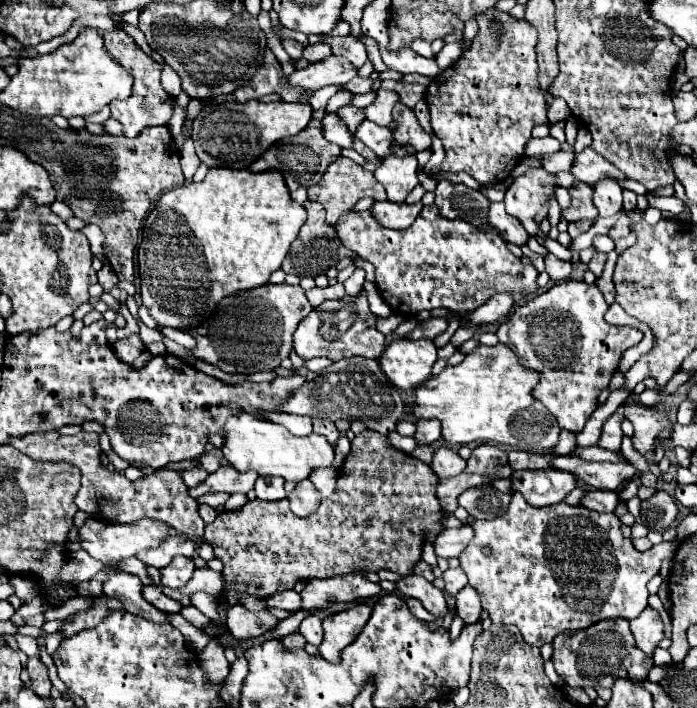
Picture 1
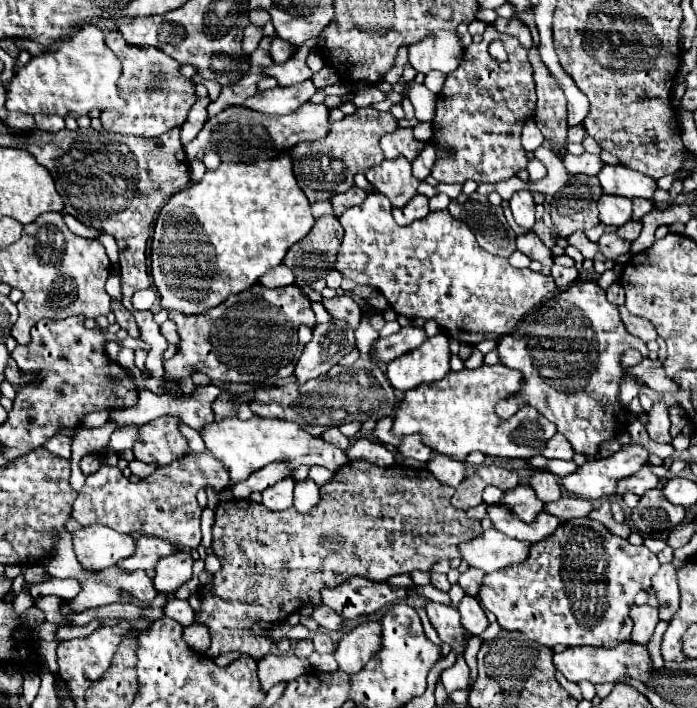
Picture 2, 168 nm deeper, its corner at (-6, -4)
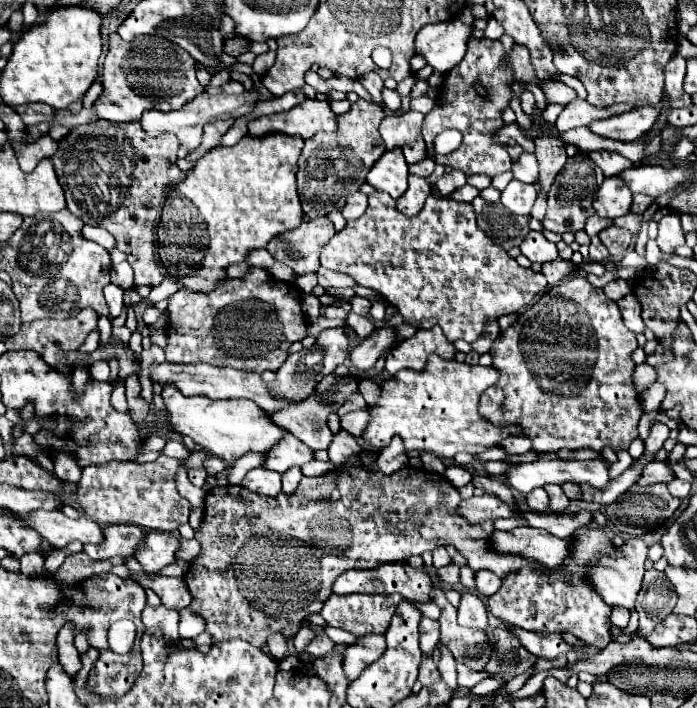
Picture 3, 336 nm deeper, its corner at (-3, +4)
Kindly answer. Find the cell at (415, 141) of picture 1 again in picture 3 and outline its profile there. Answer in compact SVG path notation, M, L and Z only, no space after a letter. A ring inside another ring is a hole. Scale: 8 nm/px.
M425 158L423 162L419 162L419 164L415 164L415 166L409 166L409 172L415 174L415 176L419 176L419 178L431 176L433 170L435 170L435 162L433 162L431 158Z

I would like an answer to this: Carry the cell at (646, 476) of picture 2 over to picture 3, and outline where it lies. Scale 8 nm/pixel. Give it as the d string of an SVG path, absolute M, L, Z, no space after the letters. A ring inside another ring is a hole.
M651 462L645 466L639 484L669 484L671 480L675 480L675 472L665 464L665 462Z

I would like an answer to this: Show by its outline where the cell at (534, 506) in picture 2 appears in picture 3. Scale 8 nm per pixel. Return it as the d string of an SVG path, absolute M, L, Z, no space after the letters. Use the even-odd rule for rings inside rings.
M491 494L461 500L457 512L459 512L459 516L463 516L471 524L479 524L479 522L485 522L485 520L495 520L495 518L515 516L511 506L503 504L499 498L495 498Z

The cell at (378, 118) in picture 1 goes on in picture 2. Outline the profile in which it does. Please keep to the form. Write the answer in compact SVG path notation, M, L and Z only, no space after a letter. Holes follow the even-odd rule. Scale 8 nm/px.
M418 122L416 126L408 126L414 130L414 136L418 136L418 140L426 142L426 140L432 140L432 126L428 122Z

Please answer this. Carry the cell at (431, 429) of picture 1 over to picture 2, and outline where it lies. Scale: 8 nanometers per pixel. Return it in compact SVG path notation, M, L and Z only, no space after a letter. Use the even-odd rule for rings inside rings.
M412 434L408 438L402 440L402 444L398 446L402 458L414 458L414 460L422 460L422 462L428 462L432 458L432 450L430 446L426 446L420 438L420 434Z

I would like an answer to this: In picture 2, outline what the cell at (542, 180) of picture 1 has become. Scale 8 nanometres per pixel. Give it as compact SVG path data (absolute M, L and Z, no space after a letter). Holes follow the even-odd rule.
M528 190L514 192L514 196L510 198L510 208L520 226L524 226L524 228L534 226L534 200Z

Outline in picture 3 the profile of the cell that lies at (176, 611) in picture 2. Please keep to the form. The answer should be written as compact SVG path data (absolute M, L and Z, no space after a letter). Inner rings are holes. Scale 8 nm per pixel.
M185 608L179 612L181 622L179 622L179 636L195 640L199 634L205 632L205 622L199 614L195 614L191 608Z

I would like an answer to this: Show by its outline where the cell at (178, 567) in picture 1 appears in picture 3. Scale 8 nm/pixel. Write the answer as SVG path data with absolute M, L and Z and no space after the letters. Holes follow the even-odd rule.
M147 532L143 538L143 546L135 550L135 560L145 568L145 572L159 572L161 568L175 562L177 548L179 540L175 534Z

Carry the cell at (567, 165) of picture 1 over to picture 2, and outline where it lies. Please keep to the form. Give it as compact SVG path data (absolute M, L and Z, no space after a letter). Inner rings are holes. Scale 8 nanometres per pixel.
M584 152L582 156L574 154L564 154L562 164L570 174L586 174L586 176L596 176L598 170L602 168L602 160L598 154L588 154Z

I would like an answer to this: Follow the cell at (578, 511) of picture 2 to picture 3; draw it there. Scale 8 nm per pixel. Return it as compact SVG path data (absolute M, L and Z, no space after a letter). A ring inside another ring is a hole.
M539 488L539 490L529 492L529 494L525 496L525 502L527 502L527 506L529 506L531 512L547 512L549 496L547 496L547 492L545 492L543 488Z

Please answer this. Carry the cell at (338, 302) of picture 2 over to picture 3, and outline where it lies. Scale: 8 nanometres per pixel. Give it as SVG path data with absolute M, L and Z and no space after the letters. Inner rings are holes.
M349 312L347 324L357 332L359 338L367 338L367 336L371 336L371 334L375 332L375 324L373 324L369 318L357 316L357 314L353 314L353 312Z

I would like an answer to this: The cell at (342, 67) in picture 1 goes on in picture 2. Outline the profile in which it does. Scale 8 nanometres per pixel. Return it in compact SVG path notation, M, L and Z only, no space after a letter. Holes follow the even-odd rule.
M308 78L300 84L292 86L276 86L264 92L254 94L244 102L248 108L256 108L266 114L288 114L292 110L298 110L304 102L310 100L310 96L316 92L314 82Z

